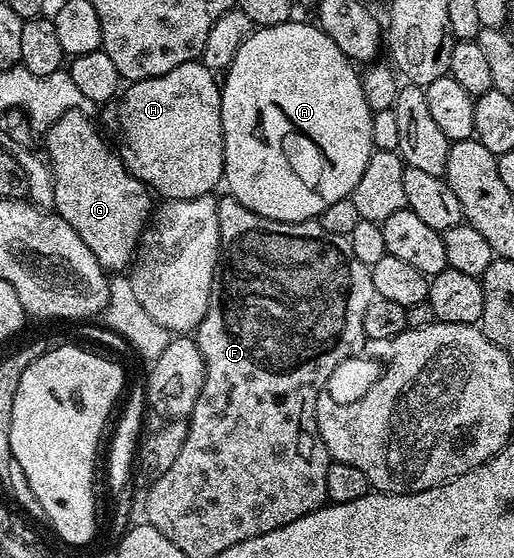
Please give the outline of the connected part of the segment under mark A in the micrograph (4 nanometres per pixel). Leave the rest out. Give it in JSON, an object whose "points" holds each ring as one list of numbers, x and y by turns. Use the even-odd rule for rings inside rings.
{"points":[[290,19,282,25,266,25,254,28,253,34,239,47,235,59,223,73,221,85,221,122,225,136,225,175,224,184,229,184,228,192,239,203,243,203,260,217,269,217,272,221,308,221,320,218,321,212,331,203,346,200,359,183,359,175,363,175,363,167,367,167,367,159,372,155,374,147,371,139,371,119,374,112,370,109,363,95,361,79,354,62,335,47,335,43,316,24,304,25,298,19]]}

